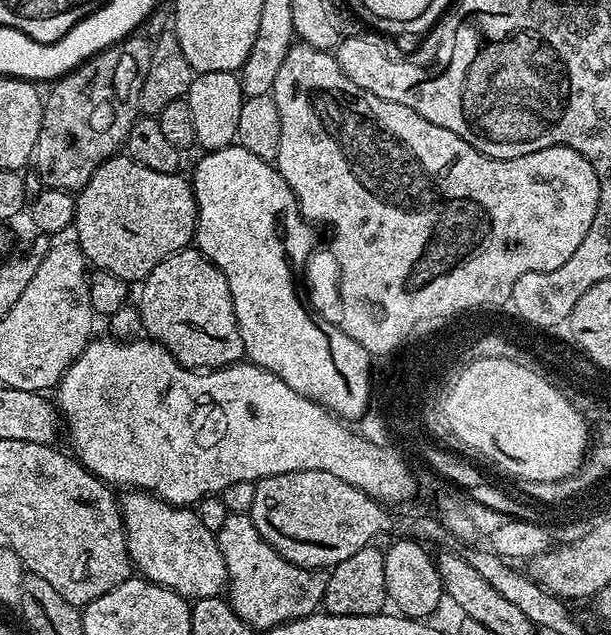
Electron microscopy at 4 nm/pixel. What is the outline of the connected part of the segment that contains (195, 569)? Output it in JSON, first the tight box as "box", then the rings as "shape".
{"box":[119,489,228,601],"shape":[[[128,489],[123,492],[122,498],[119,500],[120,515],[124,519],[124,532],[126,533],[126,541],[128,542],[128,552],[132,558],[132,566],[143,578],[149,583],[157,583],[160,587],[168,587],[174,593],[178,593],[181,597],[189,601],[205,599],[206,597],[217,597],[227,588],[228,574],[226,573],[226,561],[222,557],[222,549],[218,549],[218,541],[213,531],[206,529],[206,525],[202,525],[202,521],[196,516],[195,510],[191,506],[176,507],[172,503],[167,503],[164,499],[160,499],[157,495],[150,495],[147,491],[138,491]]]}

